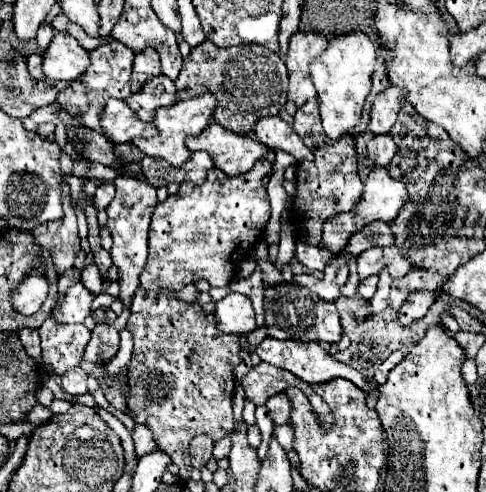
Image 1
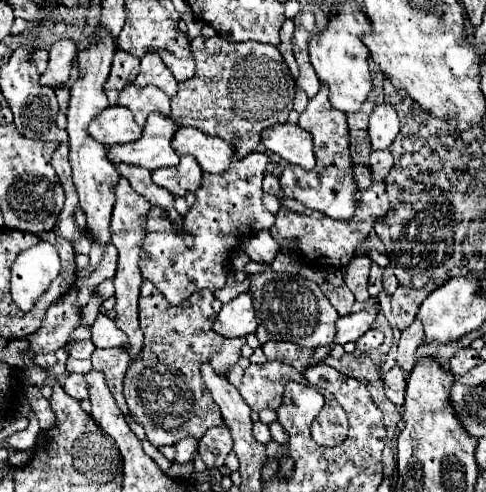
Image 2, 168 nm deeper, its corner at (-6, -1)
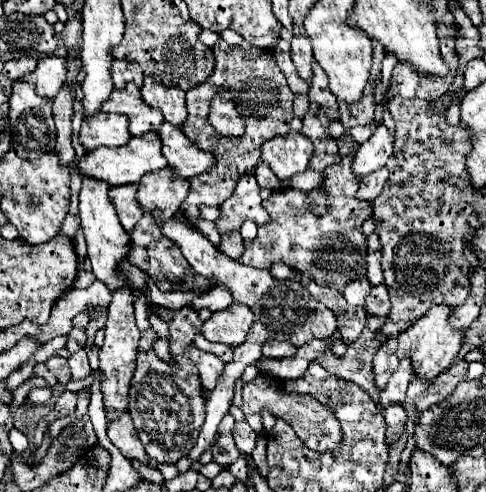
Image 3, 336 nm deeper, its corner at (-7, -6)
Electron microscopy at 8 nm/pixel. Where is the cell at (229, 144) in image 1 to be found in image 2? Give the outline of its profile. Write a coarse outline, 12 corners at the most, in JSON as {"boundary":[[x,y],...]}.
{"boundary":[[178,127],[172,149],[192,155],[202,171],[232,163],[230,143],[196,127]]}

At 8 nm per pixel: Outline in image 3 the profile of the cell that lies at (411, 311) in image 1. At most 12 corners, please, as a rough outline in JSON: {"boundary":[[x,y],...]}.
{"boundary":[[401,360],[381,392],[383,408],[405,400],[413,376],[411,360]]}

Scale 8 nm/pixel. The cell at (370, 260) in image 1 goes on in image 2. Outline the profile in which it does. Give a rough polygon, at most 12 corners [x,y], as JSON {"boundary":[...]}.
{"boundary":[[358,255],[342,271],[356,301],[368,301],[372,259]]}

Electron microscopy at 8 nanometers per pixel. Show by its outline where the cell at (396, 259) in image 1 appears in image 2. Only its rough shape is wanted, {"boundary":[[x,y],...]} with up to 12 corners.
{"boundary":[[392,265],[384,269],[382,291],[392,295],[398,287]]}

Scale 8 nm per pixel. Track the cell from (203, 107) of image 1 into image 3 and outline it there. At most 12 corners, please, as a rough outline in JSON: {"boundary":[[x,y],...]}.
{"boundary":[[157,132],[95,148],[79,174],[111,186],[167,168]]}

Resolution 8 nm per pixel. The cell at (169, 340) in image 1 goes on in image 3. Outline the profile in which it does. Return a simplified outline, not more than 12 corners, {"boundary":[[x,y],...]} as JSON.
{"boundary":[[147,304],[129,414],[147,454],[175,464],[205,420],[187,356],[203,322],[193,306],[157,306],[175,364],[153,350]]}

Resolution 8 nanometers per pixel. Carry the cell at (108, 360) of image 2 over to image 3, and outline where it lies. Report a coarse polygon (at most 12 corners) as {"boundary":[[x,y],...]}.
{"boundary":[[129,412],[107,424],[107,436],[125,458],[149,462]]}

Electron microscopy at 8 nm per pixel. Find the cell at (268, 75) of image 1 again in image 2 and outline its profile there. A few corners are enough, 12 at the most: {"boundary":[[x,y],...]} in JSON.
{"boundary":[[192,41],[172,121],[256,151],[296,83],[274,45]]}

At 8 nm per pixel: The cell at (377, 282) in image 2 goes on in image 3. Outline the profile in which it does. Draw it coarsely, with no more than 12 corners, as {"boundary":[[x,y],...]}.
{"boundary":[[377,234],[367,238],[367,280],[383,282],[381,246]]}

